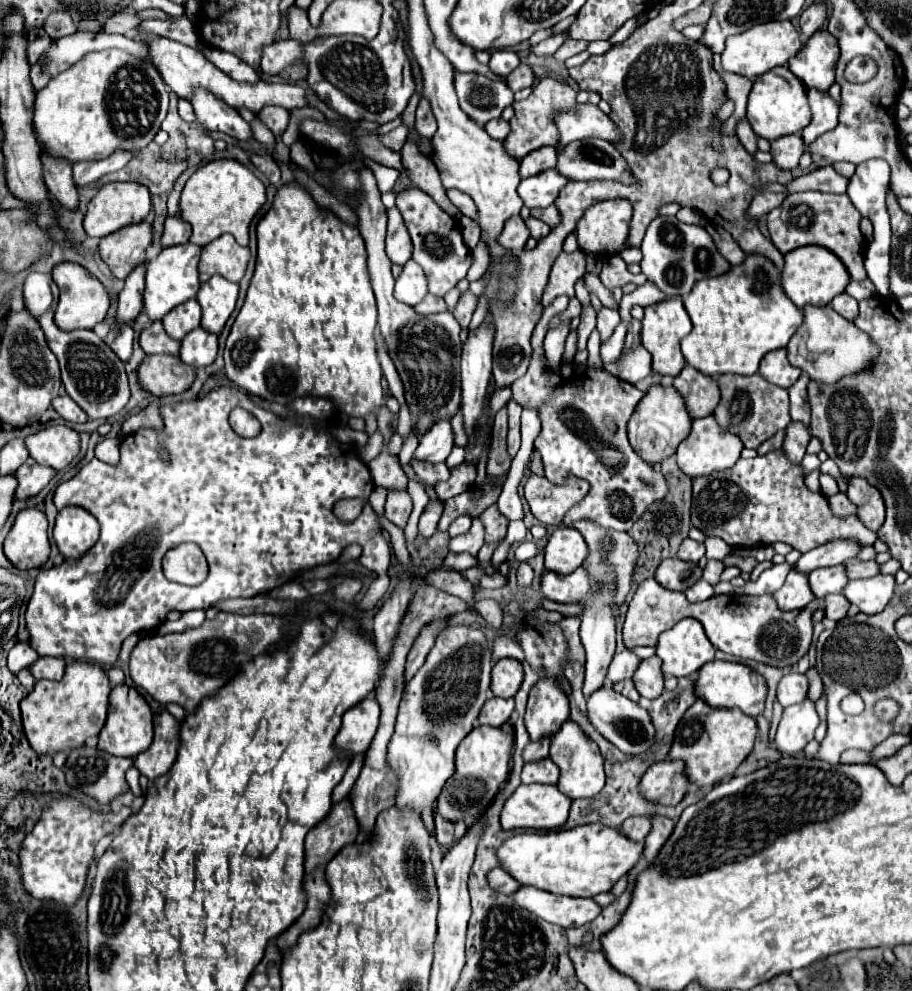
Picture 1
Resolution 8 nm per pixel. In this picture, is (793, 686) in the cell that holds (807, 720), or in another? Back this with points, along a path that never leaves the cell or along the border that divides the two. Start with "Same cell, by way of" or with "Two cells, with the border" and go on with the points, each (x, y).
Two cells, with the border (785, 708), (801, 703), (802, 701), (805, 701), (808, 697)

